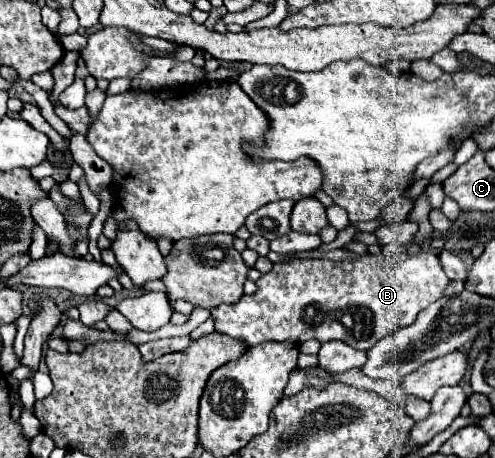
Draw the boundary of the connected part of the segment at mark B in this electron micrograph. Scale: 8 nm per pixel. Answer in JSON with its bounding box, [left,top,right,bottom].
[212,243,450,351]

